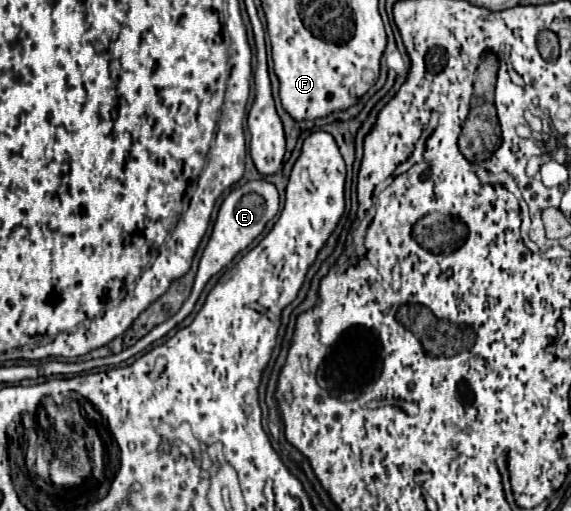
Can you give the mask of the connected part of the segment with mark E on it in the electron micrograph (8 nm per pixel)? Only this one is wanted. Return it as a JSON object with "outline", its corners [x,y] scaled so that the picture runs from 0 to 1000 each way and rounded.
{"outline":[[[464,350],[436,354],[436,358],[429,358],[426,366],[408,370],[408,374],[394,386],[394,393],[391,393],[391,401],[387,401],[387,409],[384,409],[384,421],[380,421],[373,456],[370,456],[366,476],[363,476],[363,483],[359,483],[359,491],[356,491],[356,499],[352,499],[352,511],[349,511],[349,526],[345,526],[345,538],[342,538],[338,569],[335,569],[331,585],[320,593],[320,601],[313,605],[313,613],[306,613],[306,616],[303,616],[299,624],[292,624],[289,632],[275,636],[275,640],[271,640],[268,648],[261,648],[250,663],[243,663],[233,679],[226,679],[226,683],[219,683],[219,687],[212,687],[212,691],[205,691],[205,695],[191,695],[191,699],[184,699],[184,703],[142,706],[142,710],[117,710],[117,706],[102,705],[82,706],[72,714],[74,734],[82,738],[86,738],[86,734],[103,734],[103,730],[110,730],[110,734],[128,730],[128,734],[131,734],[131,730],[145,730],[145,726],[156,726],[156,722],[168,722],[180,716],[207,716],[212,706],[222,706],[226,699],[247,691],[247,687],[250,687],[254,679],[261,679],[268,667],[289,659],[303,640],[310,640],[310,636],[338,609],[338,601],[342,601],[342,593],[345,593],[345,585],[349,585],[349,577],[352,577],[359,554],[363,554],[377,534],[384,534],[391,523],[398,523],[419,491],[433,487],[433,483],[443,476],[443,468],[447,468],[450,460],[457,460],[457,452],[464,448],[464,440],[485,421],[485,413],[489,413],[489,378],[485,378],[482,362],[475,362],[471,354],[464,354]]]}

